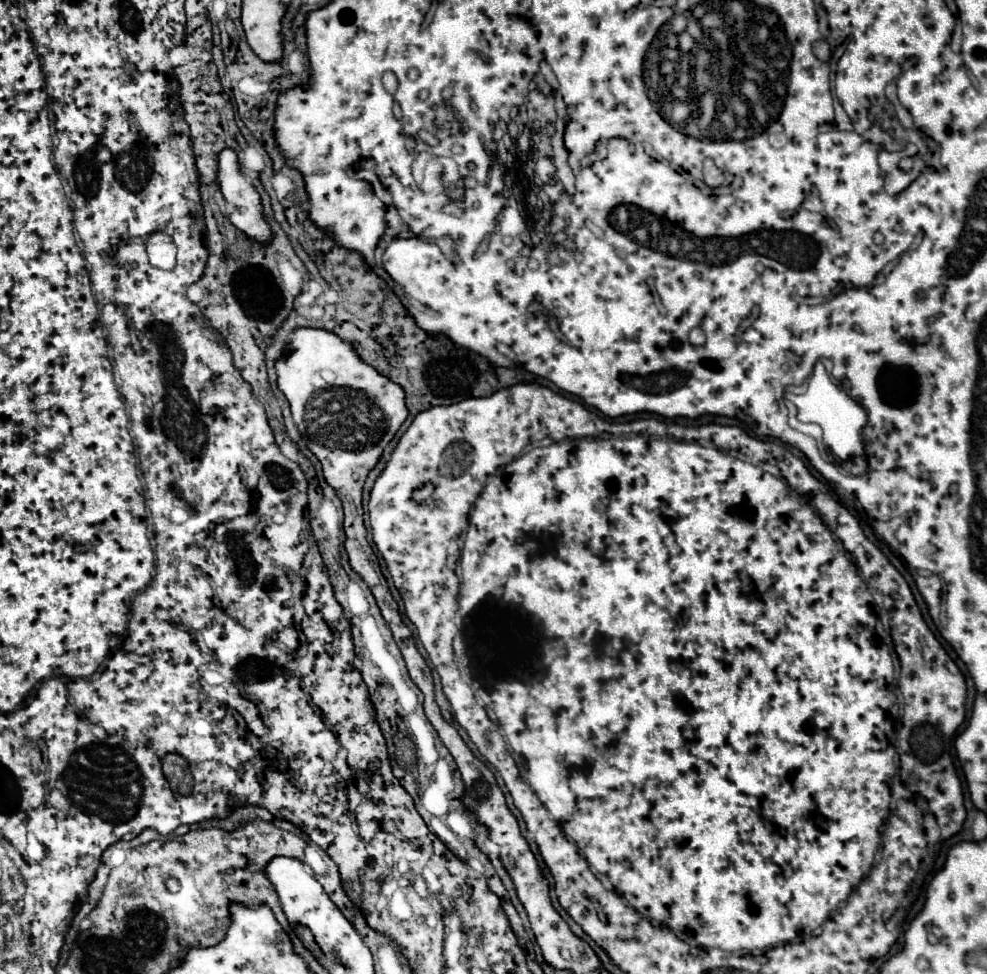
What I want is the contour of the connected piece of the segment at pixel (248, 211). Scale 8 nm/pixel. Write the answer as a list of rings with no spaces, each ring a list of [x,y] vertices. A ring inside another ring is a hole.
[[[229,148],[219,152],[217,182],[225,202],[231,206],[227,216],[231,224],[257,242],[267,242],[271,238],[271,228],[261,216],[261,198],[253,184],[247,182],[247,178],[241,174],[237,154]]]

